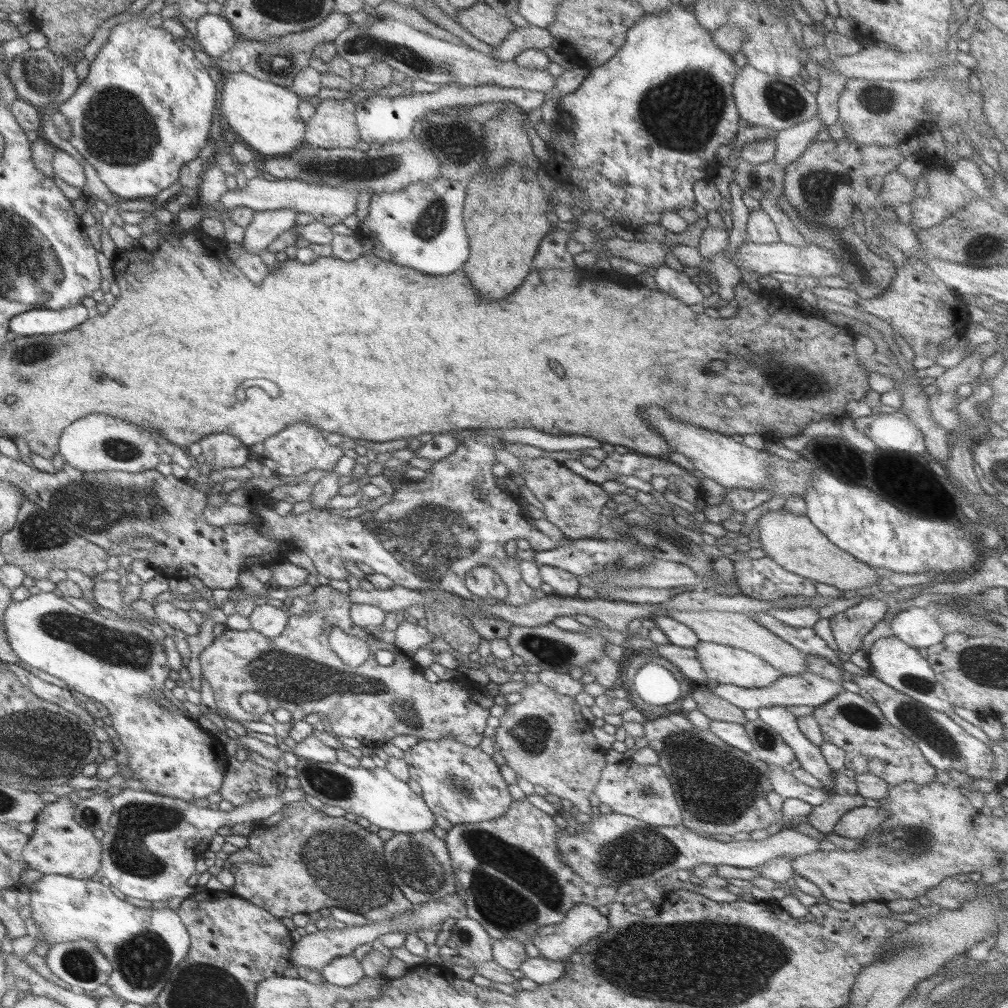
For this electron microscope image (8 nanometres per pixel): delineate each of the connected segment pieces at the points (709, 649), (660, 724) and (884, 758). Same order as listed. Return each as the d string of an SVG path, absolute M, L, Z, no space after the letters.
M701 641L695 647L695 650L698 653L700 665L702 665L704 673L706 673L706 684L708 686L732 684L746 689L766 688L782 676L768 663L754 658L753 654L741 649Z
M686 712L682 716L654 718L643 725L648 747L658 754L658 765L670 779L686 828L712 839L718 834L733 836L738 832L770 829L771 824L781 820L783 812L772 810L765 800L773 786L768 766L755 753L740 752L708 729L697 729Z
M844 690L844 692L836 695L828 703L816 706L812 716L820 725L823 742L830 742L830 744L834 744L834 746L844 750L844 768L850 769L856 774L873 774L885 780L889 786L902 783L930 784L931 782L937 782L936 770L922 756L917 744L912 742L910 737L902 734L898 727L890 724L876 703L864 700L859 694L853 694Z

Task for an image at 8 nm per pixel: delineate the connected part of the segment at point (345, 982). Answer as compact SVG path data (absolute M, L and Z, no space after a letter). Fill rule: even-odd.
M349 954L331 960L322 969L321 975L326 982L346 988L356 984L361 978L364 978L365 974L361 967L361 961Z

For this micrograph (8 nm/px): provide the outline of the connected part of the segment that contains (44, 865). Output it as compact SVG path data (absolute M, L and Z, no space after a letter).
M62 795L56 802L47 803L37 814L34 833L23 847L21 856L30 869L42 874L59 874L78 880L90 879L99 871L102 845L93 830L80 826L74 820L75 803Z

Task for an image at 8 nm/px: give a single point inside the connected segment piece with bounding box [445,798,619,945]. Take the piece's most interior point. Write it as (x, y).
(513, 879)

